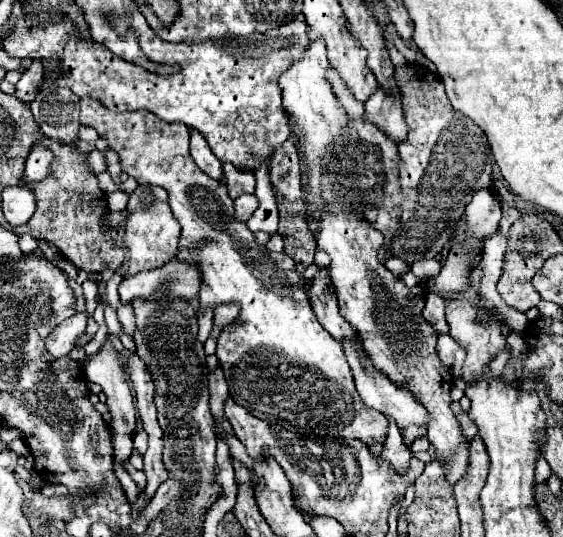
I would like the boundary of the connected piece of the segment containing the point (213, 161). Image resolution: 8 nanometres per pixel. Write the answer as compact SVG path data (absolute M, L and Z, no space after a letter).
M189 129L191 135L191 157L193 161L213 179L223 183L223 165L219 163L219 159L213 155L213 151L209 149L205 137L201 137L199 133L195 133L193 129Z

